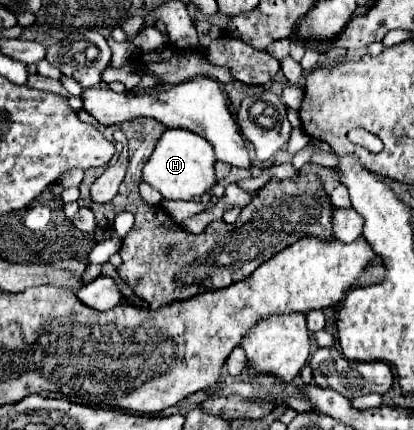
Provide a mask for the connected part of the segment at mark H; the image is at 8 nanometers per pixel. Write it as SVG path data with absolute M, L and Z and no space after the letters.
M168 128L158 140L152 156L148 158L142 180L156 188L166 200L198 200L216 184L214 164L214 148L208 144L208 140L182 128Z

